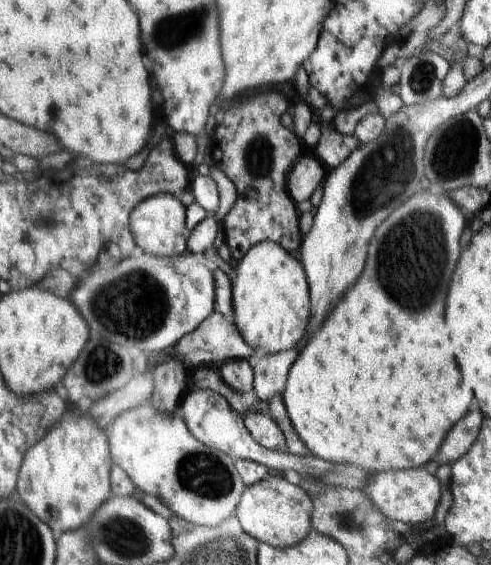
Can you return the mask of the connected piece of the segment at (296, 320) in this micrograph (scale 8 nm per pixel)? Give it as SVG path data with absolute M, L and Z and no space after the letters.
M266 241L249 248L249 251L234 266L236 274L232 281L231 292L233 323L245 343L253 347L255 356L295 349L295 345L299 343L299 339L303 339L308 329L311 315L309 286L300 261L289 255L280 245Z

